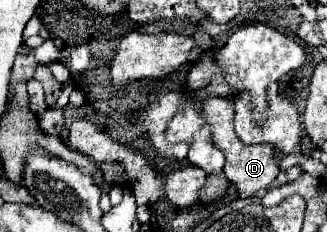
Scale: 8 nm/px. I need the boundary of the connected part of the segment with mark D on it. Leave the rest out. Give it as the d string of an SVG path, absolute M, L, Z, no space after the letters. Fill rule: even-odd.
M211 97L211 101L199 103L199 111L203 113L203 119L211 127L211 141L217 149L225 153L225 177L237 187L239 197L253 197L257 191L267 189L279 175L279 165L275 161L275 147L273 145L245 145L235 129L233 129L233 97Z

